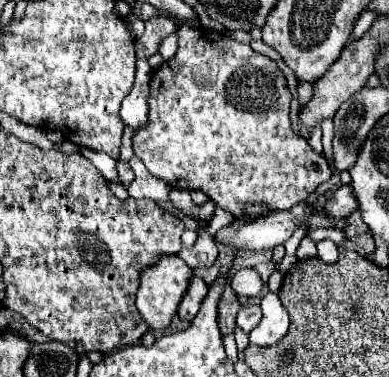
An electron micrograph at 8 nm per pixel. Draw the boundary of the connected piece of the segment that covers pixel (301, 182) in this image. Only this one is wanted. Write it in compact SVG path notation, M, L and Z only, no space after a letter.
M176 25L174 33L178 35L178 51L152 73L148 123L132 135L134 155L154 177L176 189L200 189L234 217L244 217L248 203L266 203L272 211L290 209L332 177L326 159L306 139L294 135L288 117L292 95L284 73L270 57L212 29Z

